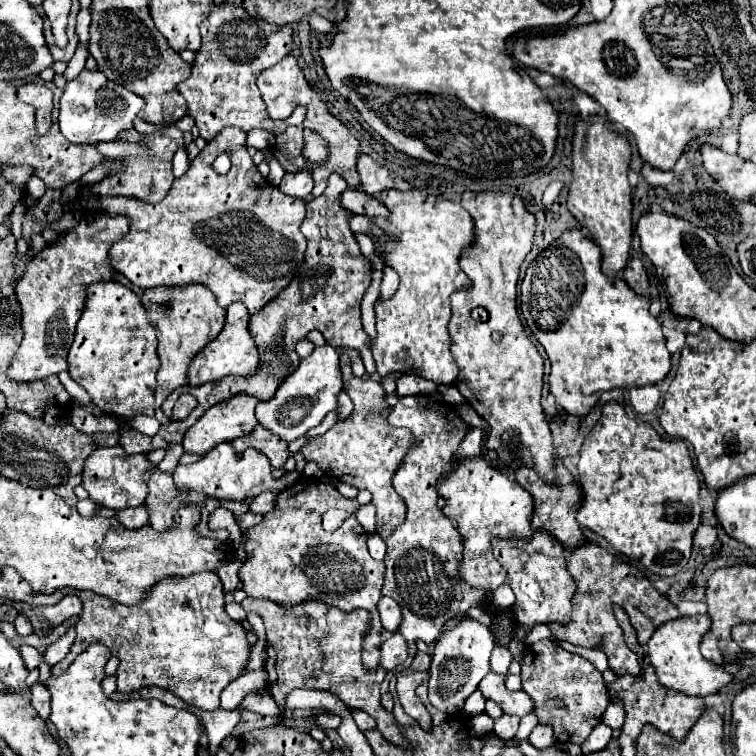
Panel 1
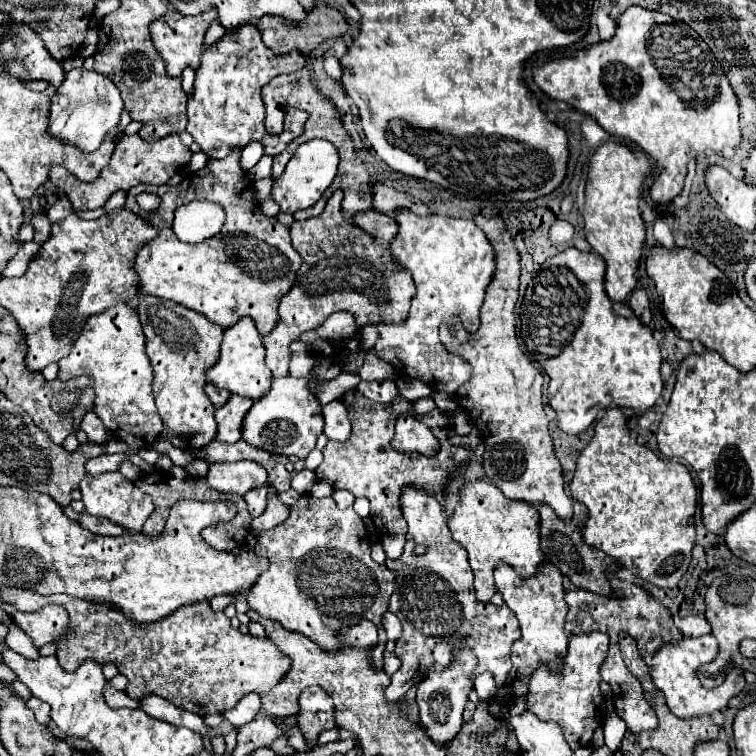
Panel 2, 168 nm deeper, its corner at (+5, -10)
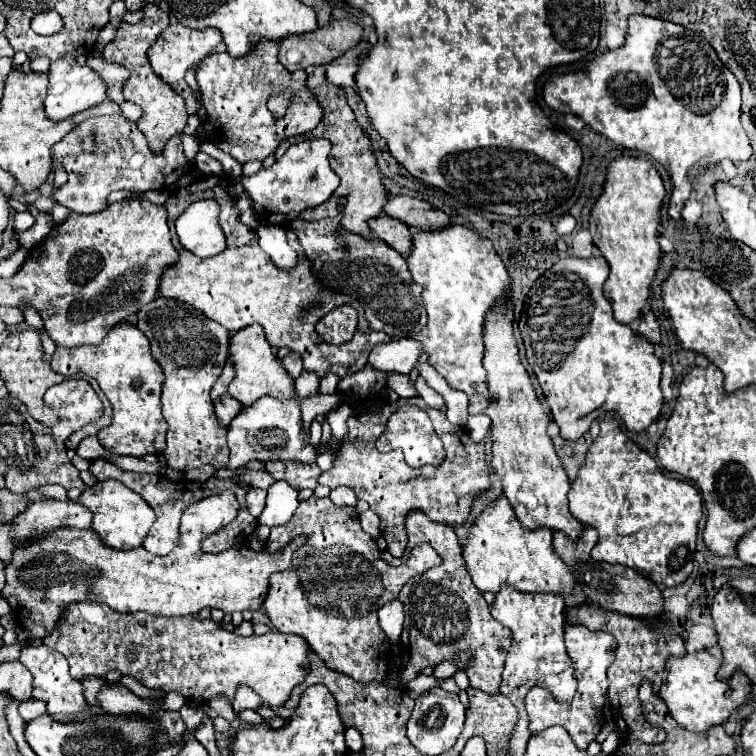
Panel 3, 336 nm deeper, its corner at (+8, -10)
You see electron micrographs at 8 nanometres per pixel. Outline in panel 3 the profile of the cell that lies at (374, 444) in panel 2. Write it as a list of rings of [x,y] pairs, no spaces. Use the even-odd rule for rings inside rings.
[[[424,402],[420,406],[428,412],[436,434],[444,442],[446,460],[442,462],[442,466],[410,468],[404,462],[402,452],[380,454],[376,450],[376,440],[384,432],[390,414],[396,410],[396,404],[386,404],[378,412],[350,416],[350,430],[342,440],[340,452],[336,454],[332,468],[328,472],[322,472],[322,476],[318,478],[318,482],[328,486],[330,490],[338,486],[348,486],[356,492],[360,500],[366,500],[370,504],[370,510],[380,516],[380,530],[388,542],[388,552],[392,556],[404,554],[408,542],[404,522],[408,512],[420,510],[434,522],[462,526],[468,520],[472,502],[482,492],[492,488],[492,466],[486,462],[486,440],[472,442],[472,438],[468,438],[468,432],[462,426],[448,422],[448,418],[440,410],[434,410]]]

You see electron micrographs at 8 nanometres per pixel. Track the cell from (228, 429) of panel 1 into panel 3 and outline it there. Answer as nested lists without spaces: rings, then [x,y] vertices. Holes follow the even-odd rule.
[[[222,394],[220,398],[216,398],[214,406],[216,406],[216,416],[218,416],[220,424],[224,424],[224,426],[228,426],[230,420],[242,410],[242,404],[236,402],[236,398],[232,398],[230,394]]]

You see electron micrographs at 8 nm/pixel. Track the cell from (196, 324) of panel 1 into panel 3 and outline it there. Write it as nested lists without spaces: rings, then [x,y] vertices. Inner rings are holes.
[[[162,296],[138,312],[136,326],[150,338],[152,356],[166,374],[162,388],[162,414],[168,422],[166,464],[178,472],[202,468],[204,464],[224,468],[228,464],[226,428],[216,422],[210,390],[228,358],[228,330],[204,318],[194,306]]]

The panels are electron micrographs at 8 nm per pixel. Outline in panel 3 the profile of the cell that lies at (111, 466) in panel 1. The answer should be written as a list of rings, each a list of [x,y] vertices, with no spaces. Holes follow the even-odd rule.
[[[116,480],[96,482],[92,488],[86,488],[80,494],[78,504],[86,506],[94,514],[92,530],[100,536],[100,540],[108,548],[114,548],[114,550],[130,550],[130,548],[142,546],[150,526],[154,524],[154,510],[148,506],[148,502],[144,502],[142,496],[128,490],[124,484]]]

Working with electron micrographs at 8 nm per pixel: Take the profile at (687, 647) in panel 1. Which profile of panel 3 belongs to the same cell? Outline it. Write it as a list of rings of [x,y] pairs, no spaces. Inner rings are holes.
[[[720,646],[706,648],[702,652],[686,654],[682,658],[670,658],[666,664],[666,680],[660,688],[660,698],[666,702],[672,718],[690,732],[706,732],[712,726],[724,724],[730,714],[746,700],[752,686],[744,678],[732,678],[728,684],[716,678],[716,672],[722,664],[722,650]]]

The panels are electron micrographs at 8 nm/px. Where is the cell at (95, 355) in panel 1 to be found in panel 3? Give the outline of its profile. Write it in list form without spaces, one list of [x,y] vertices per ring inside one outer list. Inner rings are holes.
[[[118,324],[110,330],[98,346],[76,346],[70,352],[60,352],[52,356],[52,370],[64,376],[74,376],[78,372],[94,378],[106,398],[114,408],[114,420],[108,428],[98,432],[100,444],[114,456],[136,456],[162,454],[166,442],[166,422],[160,410],[160,390],[164,384],[164,372],[160,364],[150,354],[150,342],[144,332],[132,324]],[[134,378],[142,378],[144,386],[140,390],[132,388]]]

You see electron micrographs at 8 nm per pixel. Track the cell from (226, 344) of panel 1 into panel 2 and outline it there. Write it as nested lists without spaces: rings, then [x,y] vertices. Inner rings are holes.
[[[241,318],[235,326],[225,328],[221,356],[215,362],[215,366],[211,366],[207,370],[207,382],[217,388],[225,388],[231,394],[239,394],[239,396],[257,400],[271,388],[271,372],[267,370],[263,358],[265,358],[265,348],[261,344],[261,338],[259,338],[259,332],[257,332],[253,320]]]

